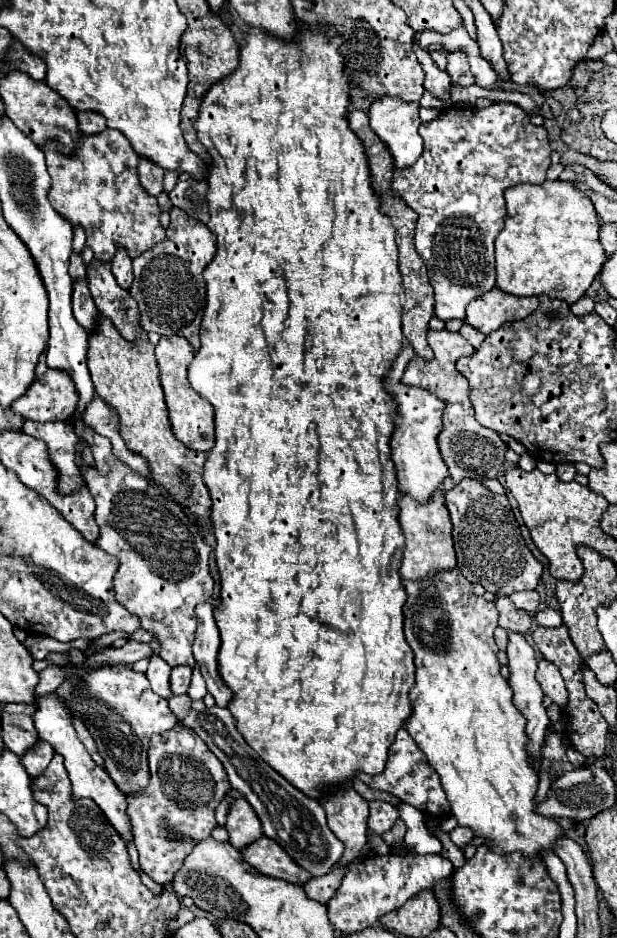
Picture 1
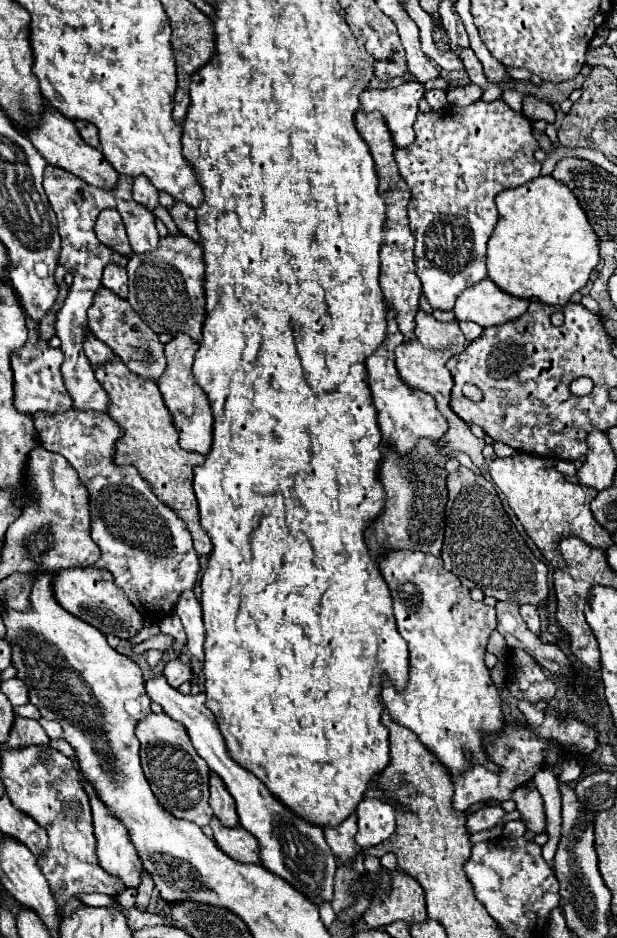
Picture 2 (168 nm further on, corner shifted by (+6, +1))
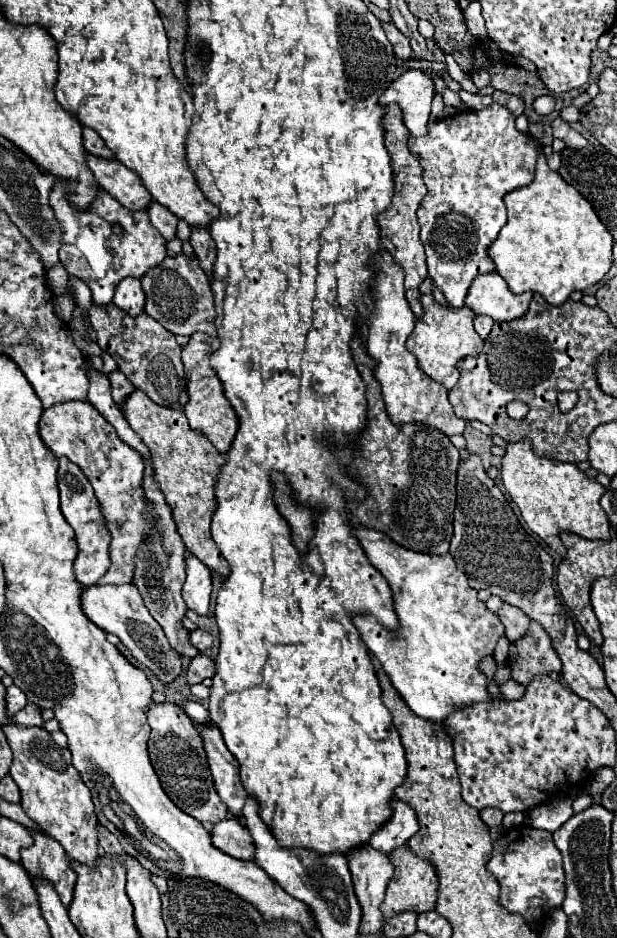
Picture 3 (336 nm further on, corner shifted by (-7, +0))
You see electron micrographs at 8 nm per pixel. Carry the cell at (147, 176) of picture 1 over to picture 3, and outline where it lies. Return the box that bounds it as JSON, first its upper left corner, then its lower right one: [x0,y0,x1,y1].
[147,202,177,240]

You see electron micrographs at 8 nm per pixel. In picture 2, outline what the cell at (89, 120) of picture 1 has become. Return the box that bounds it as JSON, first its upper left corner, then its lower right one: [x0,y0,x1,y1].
[74,119,98,147]

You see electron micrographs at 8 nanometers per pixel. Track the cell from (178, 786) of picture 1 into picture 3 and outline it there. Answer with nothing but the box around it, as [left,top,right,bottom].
[147,702,229,824]

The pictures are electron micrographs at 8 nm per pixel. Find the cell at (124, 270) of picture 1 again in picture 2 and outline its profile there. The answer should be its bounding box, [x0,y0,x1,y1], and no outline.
[102,263,128,297]

